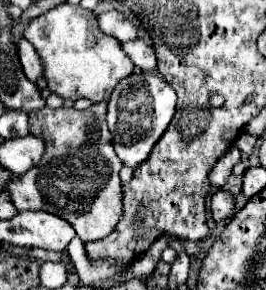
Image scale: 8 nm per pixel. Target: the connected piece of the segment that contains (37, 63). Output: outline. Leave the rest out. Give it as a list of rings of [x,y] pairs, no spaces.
[[[26,38],[18,42],[18,56],[20,56],[20,64],[24,68],[26,78],[30,82],[38,82],[42,78],[42,60],[38,58],[38,52]]]

